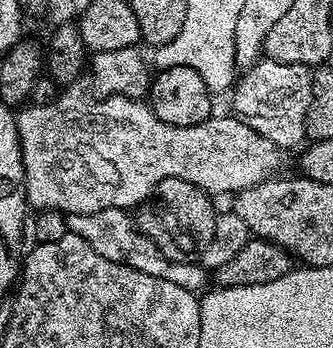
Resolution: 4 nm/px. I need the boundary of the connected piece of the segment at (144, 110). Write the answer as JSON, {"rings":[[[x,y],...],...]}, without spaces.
{"rings":[[[72,88],[65,90],[68,91],[65,94],[64,91],[57,93],[56,98],[50,103],[42,103],[40,105],[28,104],[16,114],[16,131],[20,137],[20,156],[24,165],[24,196],[27,205],[31,209],[33,206],[33,211],[59,210],[61,214],[67,216],[69,214],[102,212],[106,208],[128,210],[129,208],[139,206],[141,202],[145,201],[155,191],[158,183],[167,178],[186,180],[190,184],[202,188],[209,196],[217,196],[216,194],[235,196],[241,190],[256,186],[259,182],[267,182],[268,179],[277,177],[283,171],[280,170],[284,166],[285,151],[282,147],[274,144],[274,140],[266,140],[266,136],[254,132],[254,128],[250,128],[242,119],[235,116],[229,116],[229,118],[213,116],[205,122],[199,122],[193,126],[175,126],[174,124],[166,124],[162,120],[158,120],[158,116],[152,111],[151,105],[144,100],[123,98],[117,94],[112,98],[102,98],[99,96],[87,98],[84,94],[75,94]]]}

